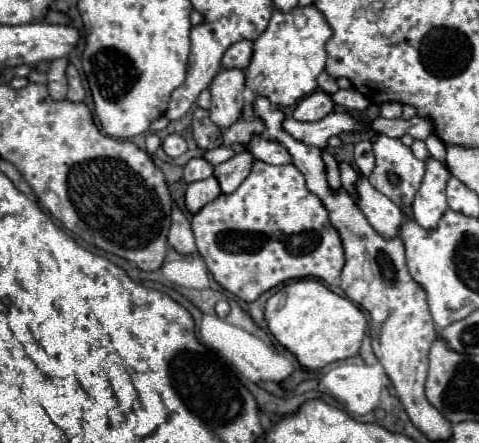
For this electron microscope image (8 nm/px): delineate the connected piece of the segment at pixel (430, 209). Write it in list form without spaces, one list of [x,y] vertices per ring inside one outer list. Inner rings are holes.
[[[433,157],[425,161],[425,177],[413,201],[413,215],[421,227],[433,229],[449,207],[445,199],[445,185],[449,177],[451,173],[441,161]]]

